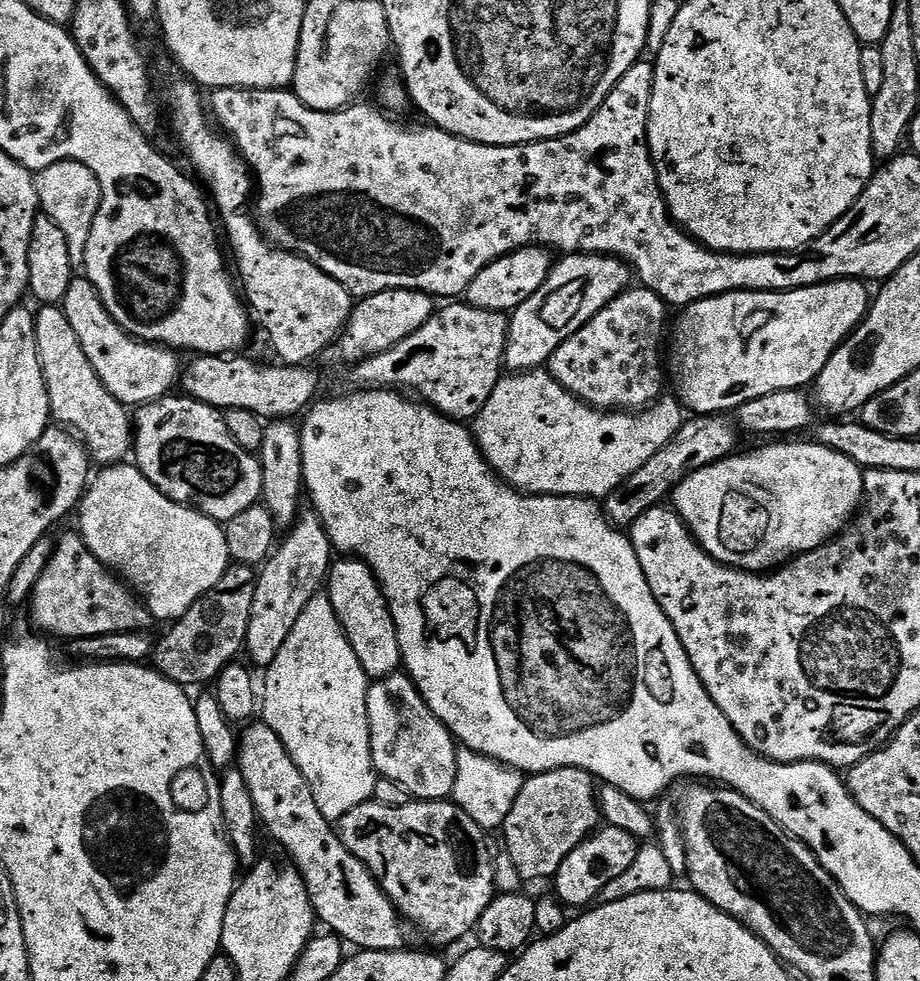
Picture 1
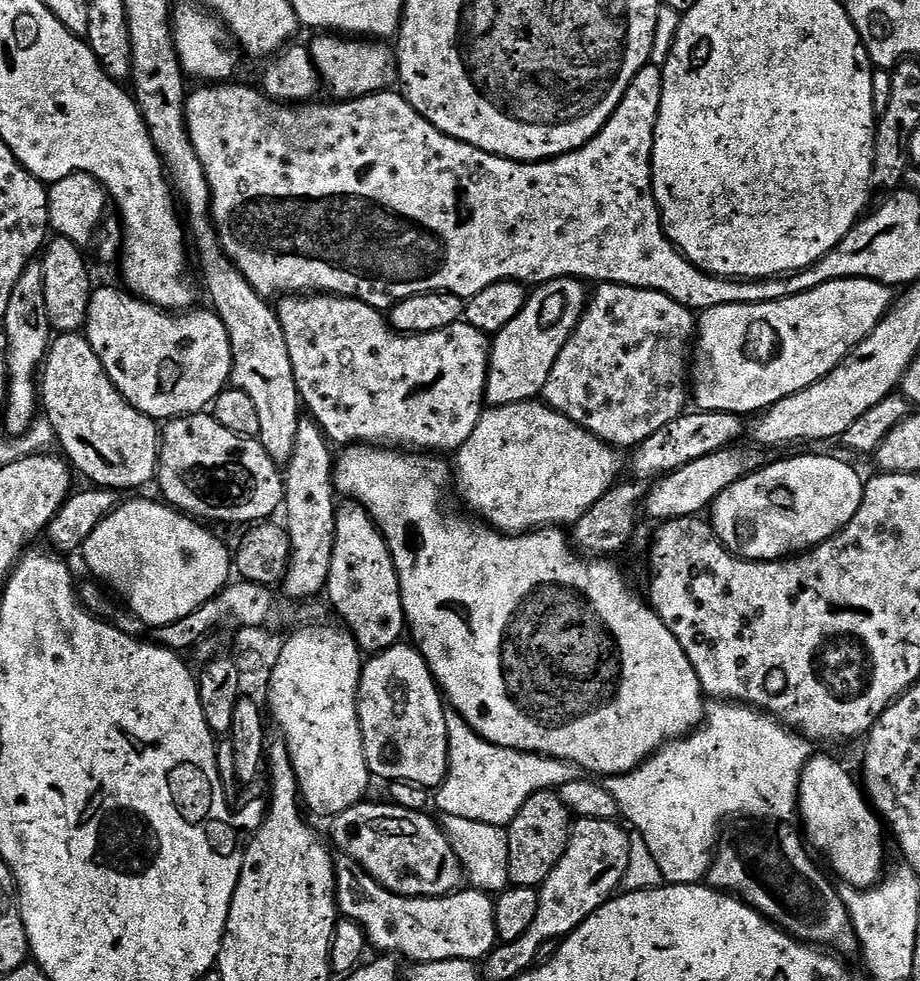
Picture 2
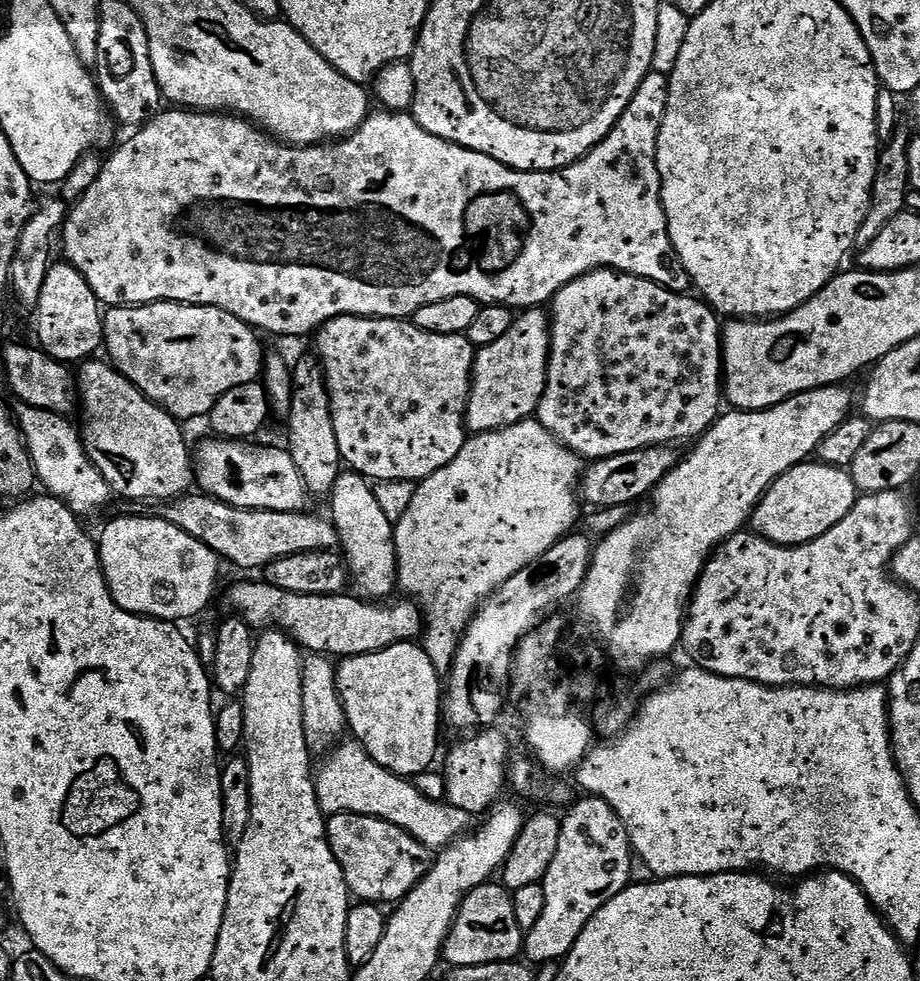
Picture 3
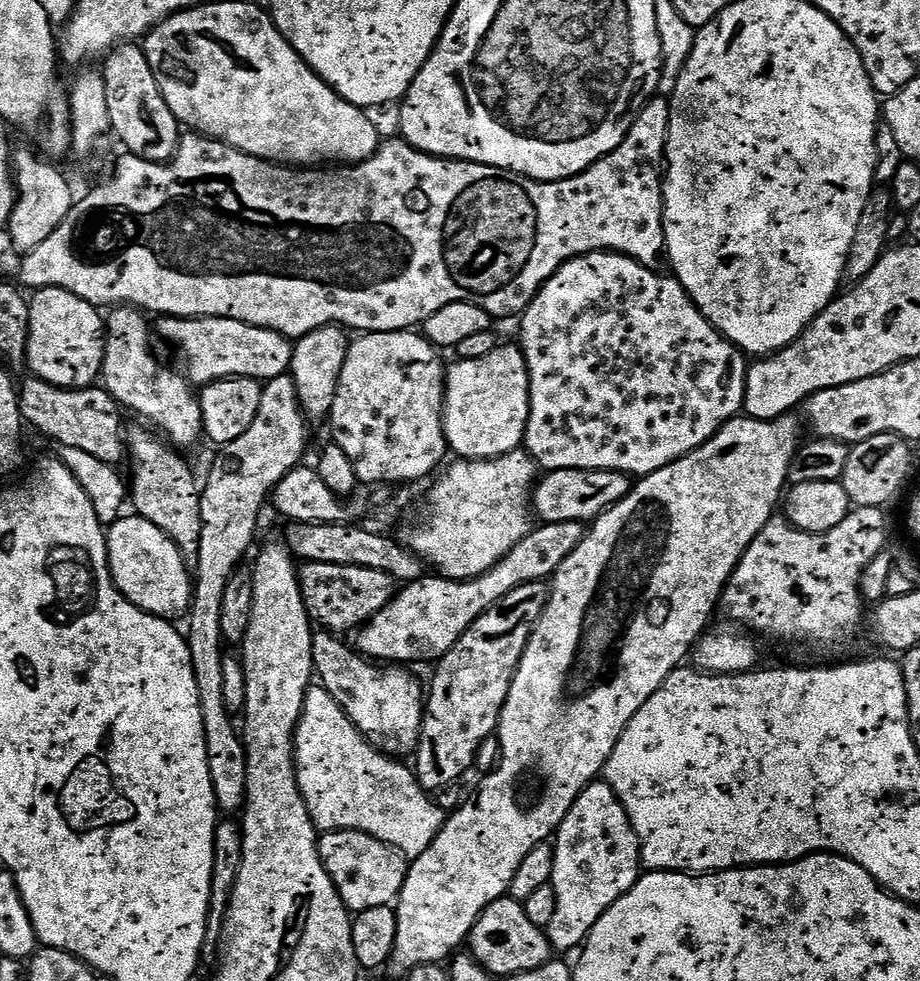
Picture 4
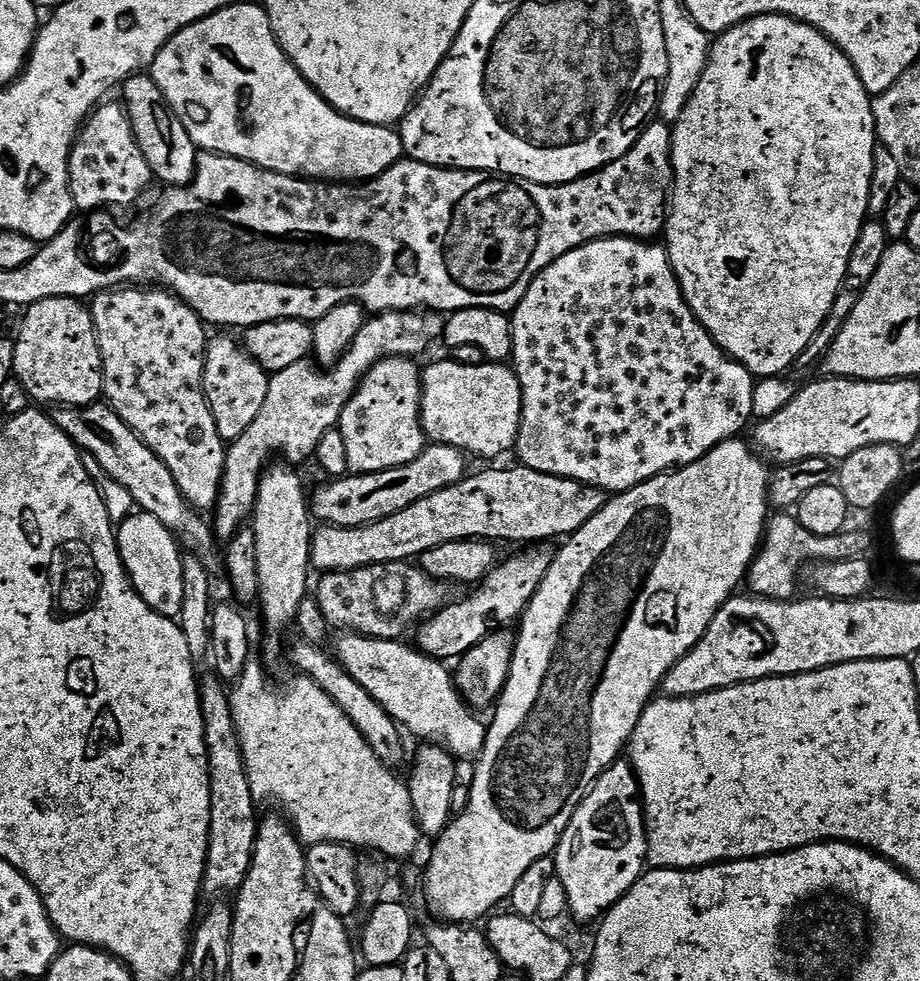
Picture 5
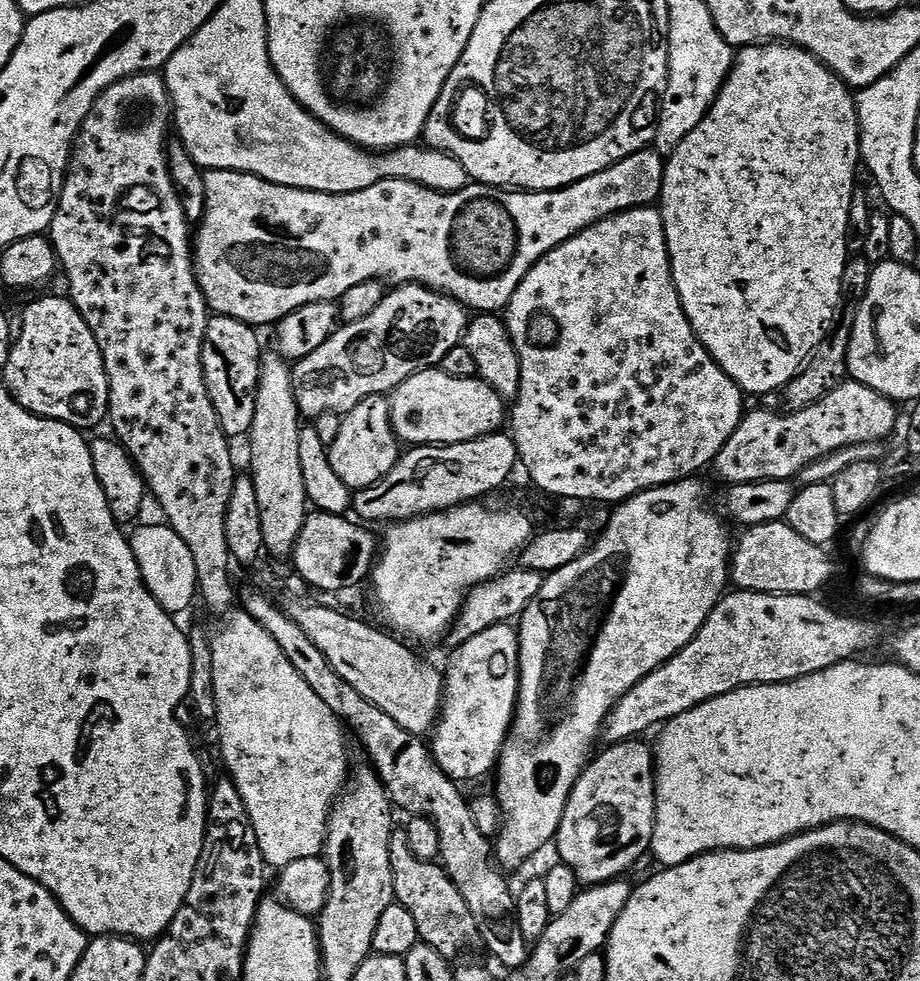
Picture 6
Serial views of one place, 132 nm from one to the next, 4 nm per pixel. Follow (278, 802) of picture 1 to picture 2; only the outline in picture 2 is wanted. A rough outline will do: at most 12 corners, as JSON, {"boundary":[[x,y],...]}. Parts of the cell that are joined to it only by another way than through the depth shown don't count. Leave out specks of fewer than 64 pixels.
{"boundary":[[334,863],[339,915],[377,953],[480,962],[497,947],[489,893],[400,896]]}

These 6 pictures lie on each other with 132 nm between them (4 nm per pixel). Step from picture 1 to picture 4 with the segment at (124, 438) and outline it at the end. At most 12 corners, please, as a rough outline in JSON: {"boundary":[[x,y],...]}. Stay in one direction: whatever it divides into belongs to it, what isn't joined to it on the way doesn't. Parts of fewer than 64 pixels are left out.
{"boundary":[[126,436],[130,504],[195,566],[201,485],[167,439]]}

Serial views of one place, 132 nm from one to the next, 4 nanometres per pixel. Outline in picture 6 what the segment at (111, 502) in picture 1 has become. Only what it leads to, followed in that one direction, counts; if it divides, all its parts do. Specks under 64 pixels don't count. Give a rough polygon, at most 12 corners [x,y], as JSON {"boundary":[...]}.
{"boundary":[[167,523],[131,533],[138,570],[170,614],[197,603],[190,546]]}

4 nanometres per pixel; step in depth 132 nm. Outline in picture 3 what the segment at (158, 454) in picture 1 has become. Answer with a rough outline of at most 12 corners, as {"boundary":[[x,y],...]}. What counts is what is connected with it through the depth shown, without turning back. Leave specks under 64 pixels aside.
{"boundary":[[211,438],[194,452],[205,496],[302,512],[308,488],[283,447]]}

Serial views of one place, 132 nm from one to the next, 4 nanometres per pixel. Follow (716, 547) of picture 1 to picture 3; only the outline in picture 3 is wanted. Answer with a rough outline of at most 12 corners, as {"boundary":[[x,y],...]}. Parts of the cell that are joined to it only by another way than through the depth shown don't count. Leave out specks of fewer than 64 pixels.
{"boundary":[[786,470],[750,528],[772,544],[809,544],[850,514],[851,471]]}

